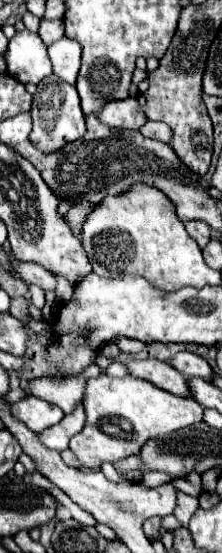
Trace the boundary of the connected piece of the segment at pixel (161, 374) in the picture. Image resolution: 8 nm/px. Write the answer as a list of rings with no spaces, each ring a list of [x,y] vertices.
[[[129,360],[125,362],[131,376],[137,376],[137,378],[143,378],[151,384],[155,384],[157,388],[161,390],[167,390],[175,396],[191,396],[191,392],[187,392],[187,380],[185,376],[175,370],[173,366],[169,366],[167,362],[161,362],[161,360]]]

